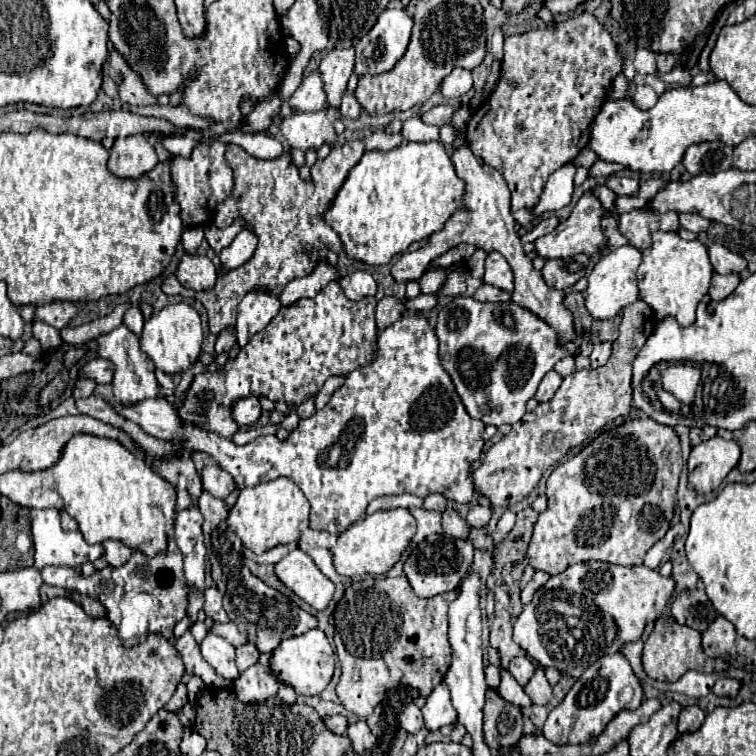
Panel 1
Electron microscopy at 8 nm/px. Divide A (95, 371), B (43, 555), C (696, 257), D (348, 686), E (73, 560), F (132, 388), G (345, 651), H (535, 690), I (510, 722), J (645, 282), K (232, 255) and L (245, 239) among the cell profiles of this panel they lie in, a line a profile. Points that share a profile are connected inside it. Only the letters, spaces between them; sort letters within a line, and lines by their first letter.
A
B E
C J
D G
F
H
I
K L

